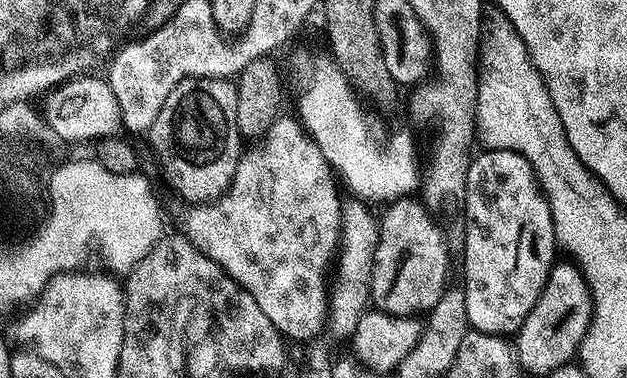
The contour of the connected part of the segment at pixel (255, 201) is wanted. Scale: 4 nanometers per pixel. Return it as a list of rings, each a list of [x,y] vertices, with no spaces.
[[[276,118],[260,139],[250,145],[253,147],[244,151],[233,183],[216,199],[217,222],[221,222],[221,226],[193,226],[185,237],[193,234],[199,252],[215,260],[215,264],[222,266],[244,290],[255,296],[255,304],[263,308],[263,316],[275,324],[282,336],[305,342],[327,326],[327,275],[339,248],[343,207],[337,196],[339,182],[333,167],[309,131],[293,118]]]

